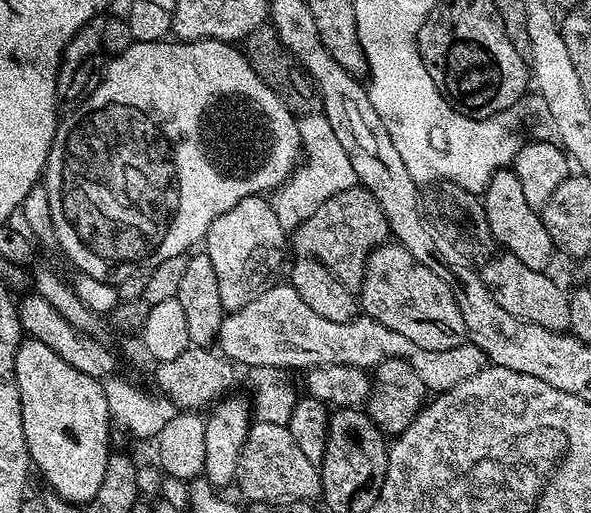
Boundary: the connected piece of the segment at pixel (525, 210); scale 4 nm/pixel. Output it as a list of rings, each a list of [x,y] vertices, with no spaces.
[[[512,167],[501,168],[495,173],[484,190],[483,203],[487,232],[502,244],[500,247],[519,258],[519,262],[531,266],[531,270],[545,272],[555,256],[553,240],[541,221],[540,211],[533,208],[531,202],[527,202],[527,197],[523,195],[523,182],[519,182]]]

